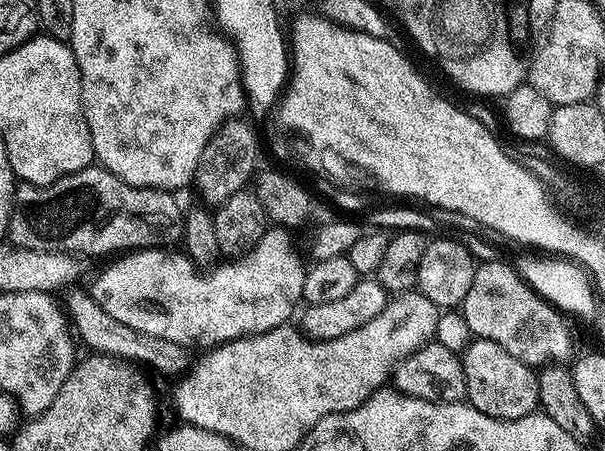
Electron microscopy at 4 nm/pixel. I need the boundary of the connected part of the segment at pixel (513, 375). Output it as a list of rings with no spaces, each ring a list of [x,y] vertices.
[[[472,340],[470,347],[461,354],[465,371],[466,404],[493,419],[512,421],[539,409],[539,392],[537,383],[539,374],[521,359],[513,359],[505,347],[497,347],[492,341]]]

